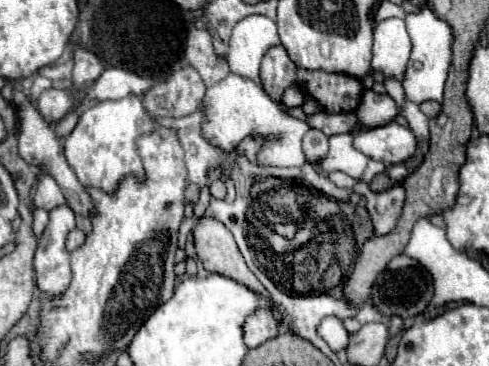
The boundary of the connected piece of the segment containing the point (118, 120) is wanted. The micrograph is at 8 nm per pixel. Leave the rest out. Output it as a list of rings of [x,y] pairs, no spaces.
[[[127,95],[117,101],[101,101],[81,113],[77,127],[65,139],[65,157],[85,187],[95,187],[111,195],[123,177],[131,175],[137,181],[145,179],[135,141],[153,131],[155,121],[147,115],[137,95]]]

